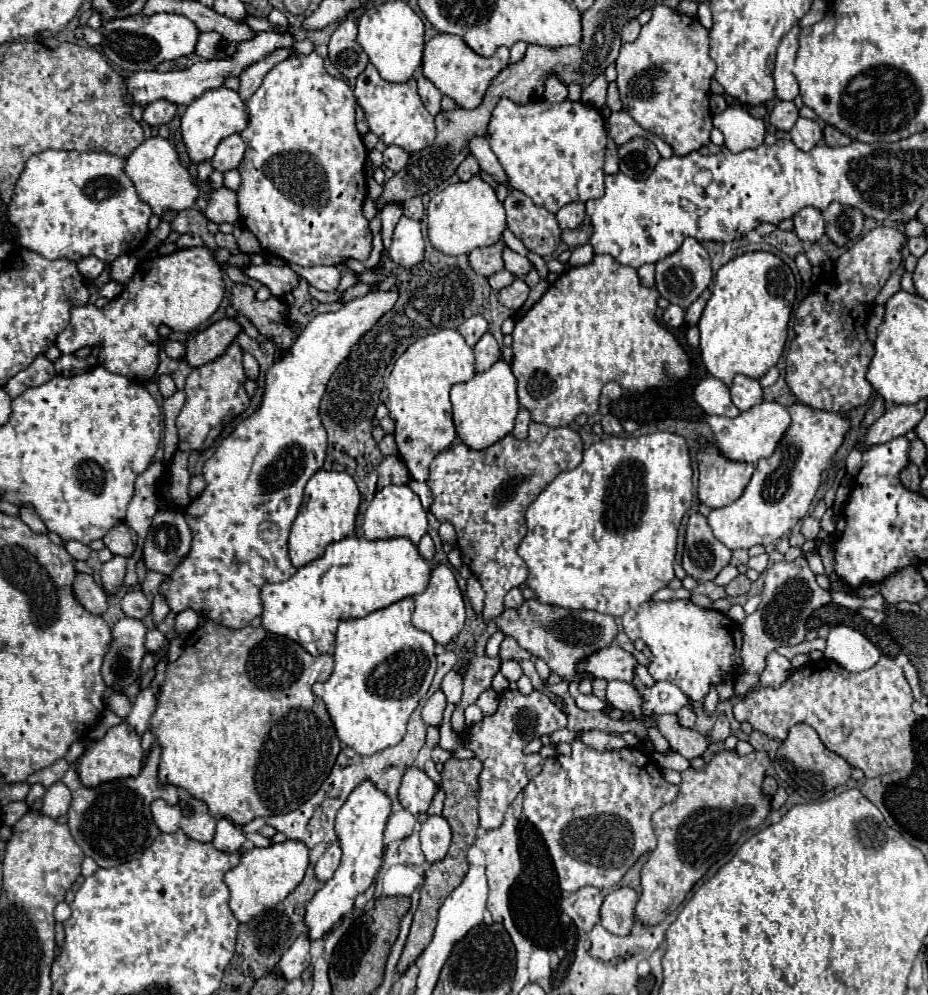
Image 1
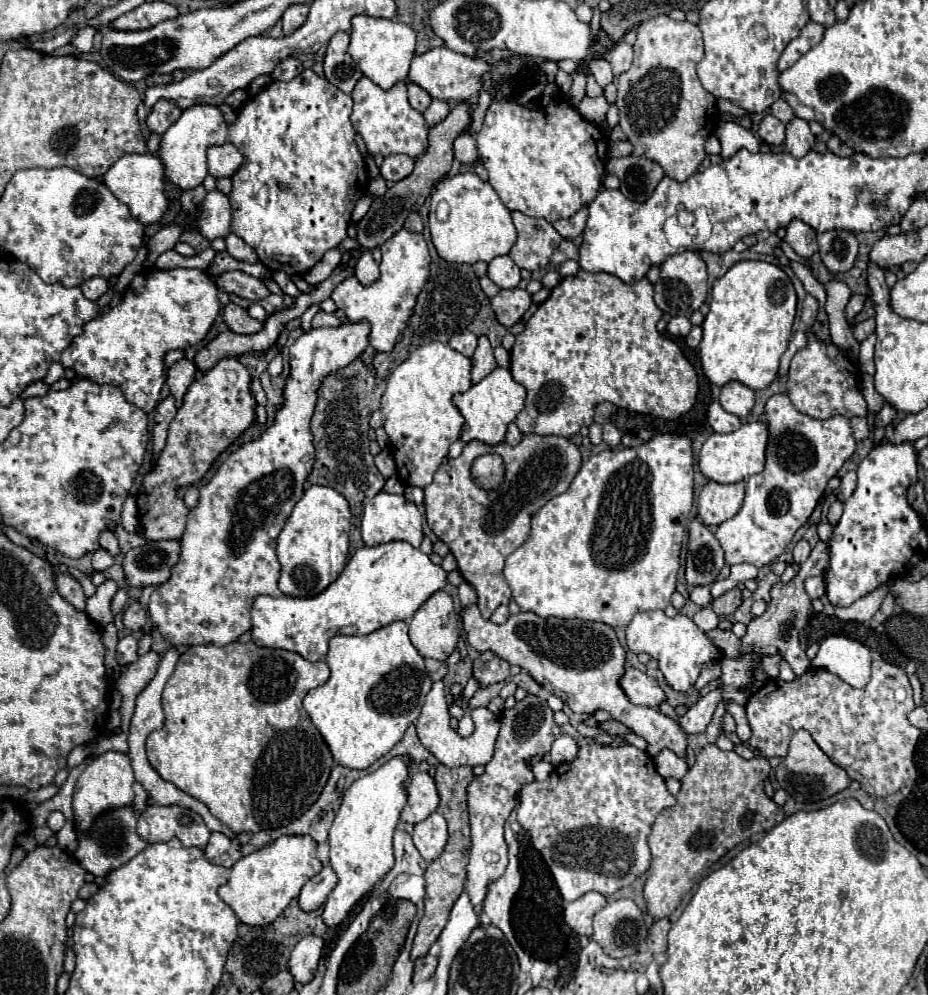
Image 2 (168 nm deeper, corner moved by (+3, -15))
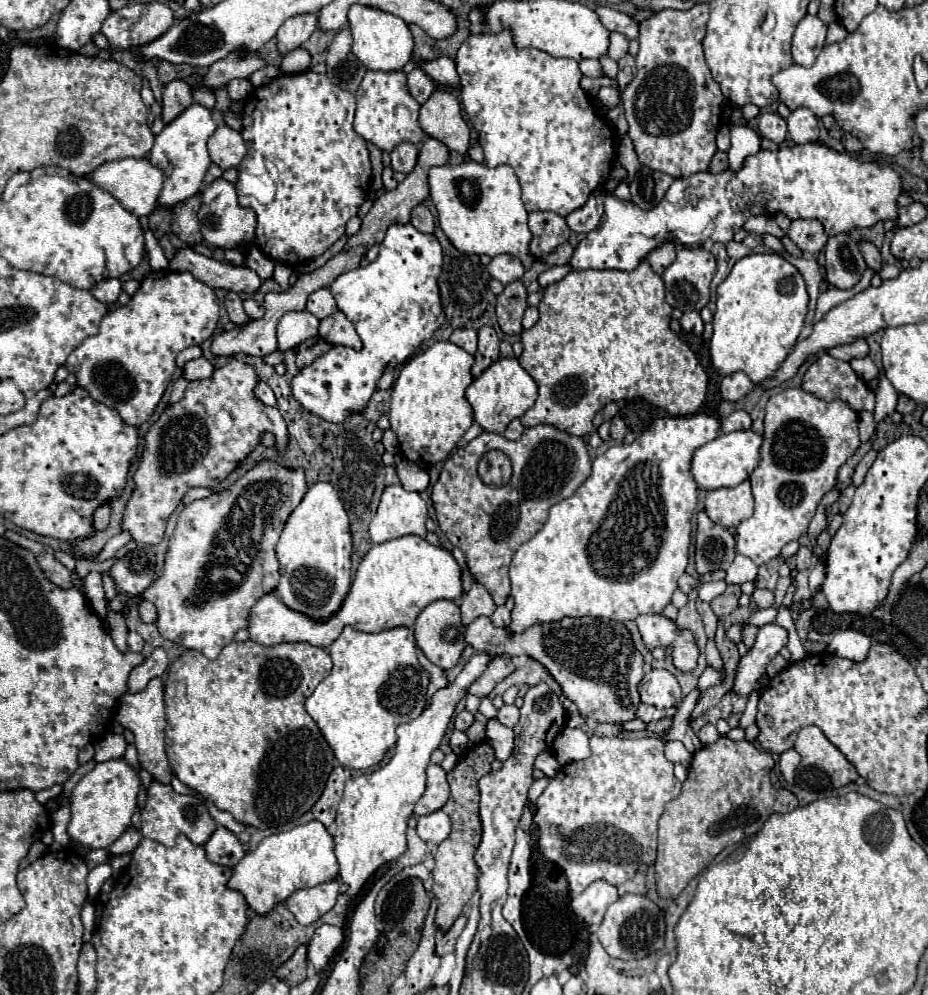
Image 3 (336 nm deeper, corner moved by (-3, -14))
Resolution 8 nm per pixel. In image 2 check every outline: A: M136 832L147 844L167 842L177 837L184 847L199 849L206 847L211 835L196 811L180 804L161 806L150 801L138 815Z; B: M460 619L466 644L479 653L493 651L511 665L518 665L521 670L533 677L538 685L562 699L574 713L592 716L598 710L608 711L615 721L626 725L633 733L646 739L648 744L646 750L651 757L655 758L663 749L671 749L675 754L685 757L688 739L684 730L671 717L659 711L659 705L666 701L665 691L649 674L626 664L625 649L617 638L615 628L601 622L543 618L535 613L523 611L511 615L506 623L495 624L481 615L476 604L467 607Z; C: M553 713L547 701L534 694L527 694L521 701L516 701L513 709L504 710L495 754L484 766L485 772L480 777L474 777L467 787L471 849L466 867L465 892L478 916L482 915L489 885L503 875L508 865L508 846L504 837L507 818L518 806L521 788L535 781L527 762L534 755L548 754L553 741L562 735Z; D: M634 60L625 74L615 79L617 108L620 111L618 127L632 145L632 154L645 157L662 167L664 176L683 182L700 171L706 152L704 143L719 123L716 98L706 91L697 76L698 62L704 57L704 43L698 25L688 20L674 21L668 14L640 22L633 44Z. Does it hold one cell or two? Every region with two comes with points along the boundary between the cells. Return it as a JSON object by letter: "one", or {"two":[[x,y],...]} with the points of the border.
{"A":"one","B":{"two":[[627,665],[619,679],[619,684],[624,694],[634,704],[658,708]]},"C":"one","D":"one"}

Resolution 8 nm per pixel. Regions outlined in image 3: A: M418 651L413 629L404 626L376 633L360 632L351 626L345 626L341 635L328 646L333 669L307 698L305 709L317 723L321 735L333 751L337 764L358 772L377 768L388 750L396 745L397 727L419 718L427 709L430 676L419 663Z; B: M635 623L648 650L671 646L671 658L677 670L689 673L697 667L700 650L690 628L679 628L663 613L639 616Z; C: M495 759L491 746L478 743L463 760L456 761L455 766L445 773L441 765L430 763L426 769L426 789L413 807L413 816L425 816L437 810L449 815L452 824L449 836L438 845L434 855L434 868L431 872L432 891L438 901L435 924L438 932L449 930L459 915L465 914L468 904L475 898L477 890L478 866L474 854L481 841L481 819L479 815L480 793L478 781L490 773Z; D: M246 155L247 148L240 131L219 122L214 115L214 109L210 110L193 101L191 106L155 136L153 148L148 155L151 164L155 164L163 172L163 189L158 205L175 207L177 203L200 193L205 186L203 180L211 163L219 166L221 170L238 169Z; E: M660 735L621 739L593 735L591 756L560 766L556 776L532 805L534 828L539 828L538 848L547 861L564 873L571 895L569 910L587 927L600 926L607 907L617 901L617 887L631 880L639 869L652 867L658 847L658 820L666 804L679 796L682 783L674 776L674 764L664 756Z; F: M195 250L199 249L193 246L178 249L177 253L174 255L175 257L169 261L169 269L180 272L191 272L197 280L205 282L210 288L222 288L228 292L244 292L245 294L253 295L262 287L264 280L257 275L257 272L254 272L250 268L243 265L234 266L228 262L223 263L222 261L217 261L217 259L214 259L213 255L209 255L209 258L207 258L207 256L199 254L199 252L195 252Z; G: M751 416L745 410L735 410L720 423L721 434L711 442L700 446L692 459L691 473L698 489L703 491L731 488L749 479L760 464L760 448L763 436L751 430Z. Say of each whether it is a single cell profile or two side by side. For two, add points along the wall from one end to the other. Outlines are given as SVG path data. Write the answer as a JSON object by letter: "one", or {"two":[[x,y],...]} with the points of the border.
{"A":"one","B":"one","C":{"two":[[446,773],[449,796],[442,808]]},"D":{"two":[[219,122],[206,142],[207,153],[211,162]]},"E":{"two":[[616,887],[612,883],[599,878],[595,879],[578,894],[571,896]]},"F":"one","G":{"two":[[750,429],[738,429],[728,433],[721,433]]}}

